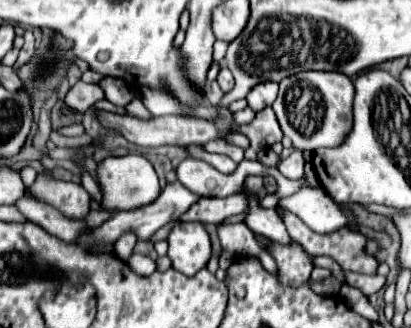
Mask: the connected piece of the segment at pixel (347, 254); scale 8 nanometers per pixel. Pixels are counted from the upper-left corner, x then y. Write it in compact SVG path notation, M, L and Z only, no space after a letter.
M280 208L282 210L282 222L286 224L288 228L288 234L294 242L300 242L304 246L306 252L310 252L312 256L332 256L346 272L358 272L358 274L368 274L368 276L374 276L376 270L378 270L378 260L374 256L368 256L364 254L364 244L366 244L366 238L360 236L358 232L350 232L346 228L338 228L330 234L318 234L314 232L312 228L308 228L296 214L292 214L290 210L286 208Z

